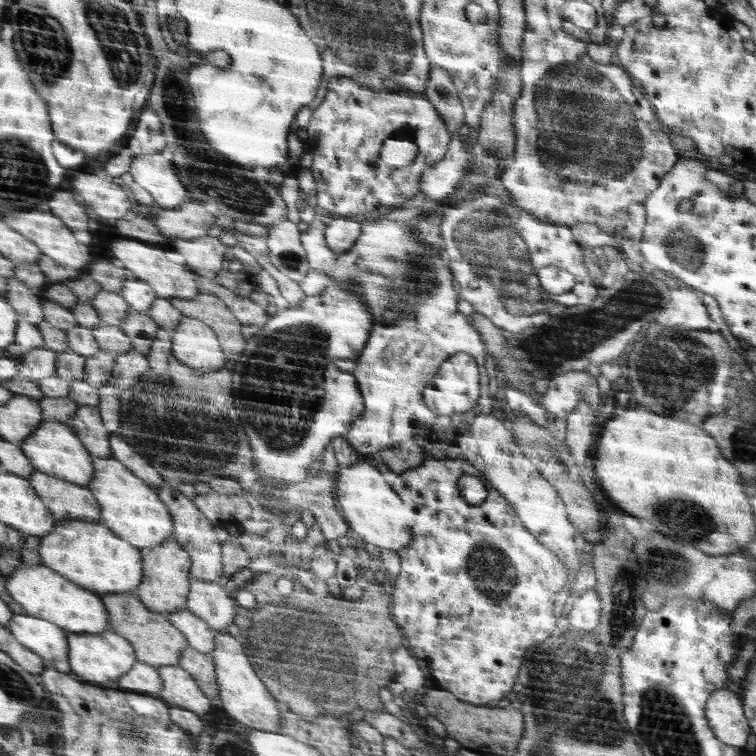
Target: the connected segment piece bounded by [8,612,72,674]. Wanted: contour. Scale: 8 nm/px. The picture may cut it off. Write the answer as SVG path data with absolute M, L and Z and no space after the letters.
M23 612L14 614L8 628L18 642L45 659L47 666L70 672L68 633L61 626Z

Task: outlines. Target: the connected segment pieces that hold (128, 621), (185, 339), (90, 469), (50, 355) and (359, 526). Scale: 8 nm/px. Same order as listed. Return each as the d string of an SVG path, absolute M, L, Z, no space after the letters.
M132 592L106 593L100 596L109 611L109 629L133 643L138 661L155 667L178 665L184 650L189 648L189 641L165 614L151 611Z
M182 316L171 331L172 354L197 372L216 372L224 368L226 357L213 327L195 318Z
M44 420L37 433L22 442L20 448L30 463L34 465L34 470L66 479L68 482L88 486L96 477L96 465L93 462L94 456L81 442L80 436L81 434L75 432L68 424Z
M36 348L26 352L24 358L18 360L18 372L21 377L40 381L56 375L56 354L52 349Z
M358 462L348 470L340 470L340 478L337 474L334 491L342 516L348 526L363 538L368 548L384 548L397 552L413 541L412 523L406 513L404 500L384 482L384 476L376 468Z

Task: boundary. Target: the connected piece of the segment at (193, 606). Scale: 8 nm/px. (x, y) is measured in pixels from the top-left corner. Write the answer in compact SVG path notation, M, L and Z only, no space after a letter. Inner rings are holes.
M192 579L185 608L205 619L216 632L227 630L226 628L235 622L236 600L232 600L216 581Z

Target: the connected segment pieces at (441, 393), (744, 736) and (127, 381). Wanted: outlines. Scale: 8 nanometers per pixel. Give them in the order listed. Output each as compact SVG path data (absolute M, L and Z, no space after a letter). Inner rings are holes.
M468 353L454 354L444 362L440 372L436 374L438 378L430 381L430 390L426 390L426 406L444 416L474 408L480 390L474 358Z
M727 688L717 690L709 697L705 716L713 733L722 742L735 747L750 746L754 732L749 719L744 716L742 694Z
M134 349L128 350L116 356L112 385L124 393L134 387L146 371L150 370L148 357L144 353L136 352Z

